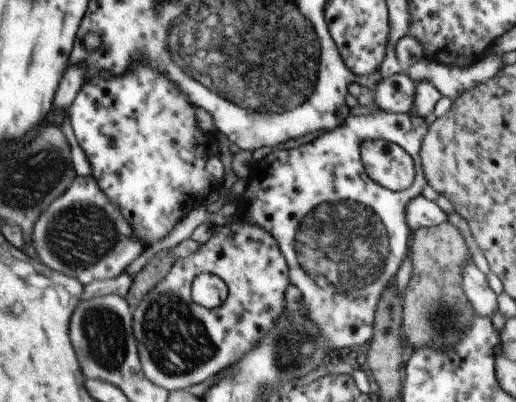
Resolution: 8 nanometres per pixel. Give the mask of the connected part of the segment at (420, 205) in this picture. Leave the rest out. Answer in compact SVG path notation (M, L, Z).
M422 195L410 200L405 208L405 219L412 232L422 227L438 226L448 221L447 215L434 201Z

